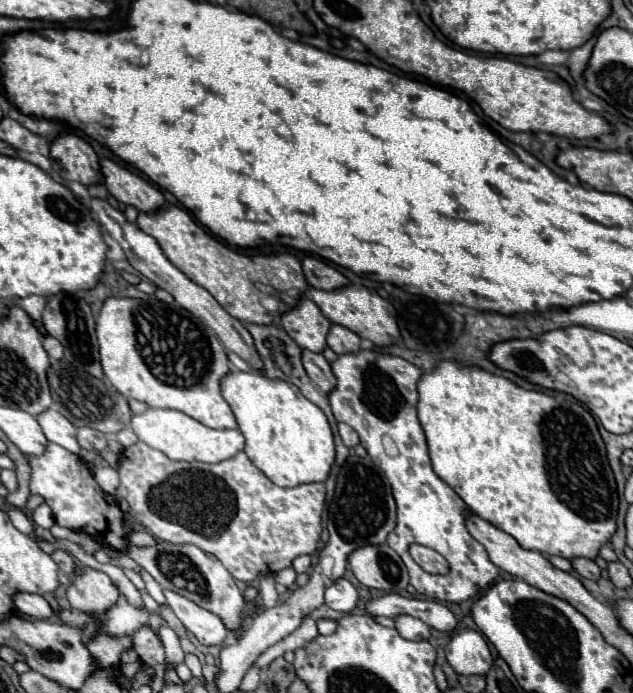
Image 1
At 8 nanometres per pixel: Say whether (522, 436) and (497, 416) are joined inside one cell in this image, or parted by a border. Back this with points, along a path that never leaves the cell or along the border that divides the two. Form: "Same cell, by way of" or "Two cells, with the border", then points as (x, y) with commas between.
Same cell, by way of (510, 427)

